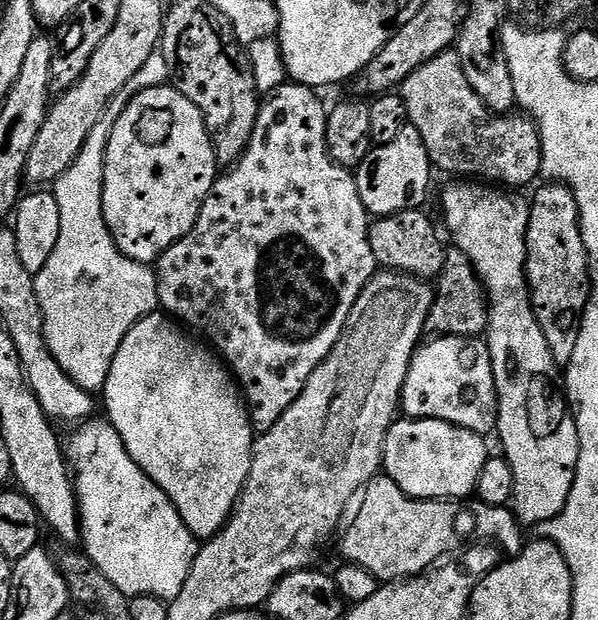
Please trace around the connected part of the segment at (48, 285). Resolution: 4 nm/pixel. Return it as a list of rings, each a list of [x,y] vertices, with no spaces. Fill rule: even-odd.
[[[161,52],[151,55],[143,68],[131,78],[131,83],[111,99],[107,105],[107,111],[103,113],[103,119],[95,123],[95,131],[87,137],[87,143],[83,143],[83,151],[63,171],[63,175],[52,186],[51,192],[54,199],[59,203],[59,243],[55,243],[55,251],[51,251],[51,259],[47,259],[47,267],[35,274],[35,295],[39,295],[39,303],[43,311],[43,323],[45,324],[45,338],[51,355],[55,355],[55,363],[63,367],[65,374],[88,393],[96,394],[104,390],[111,363],[115,359],[115,351],[119,351],[119,343],[148,313],[158,308],[157,300],[157,274],[150,266],[141,265],[138,261],[127,259],[119,251],[115,239],[105,222],[103,215],[103,171],[105,170],[105,152],[107,143],[111,139],[113,124],[117,117],[123,115],[127,103],[135,94],[147,91],[151,87],[159,87],[170,80],[169,64]]]

